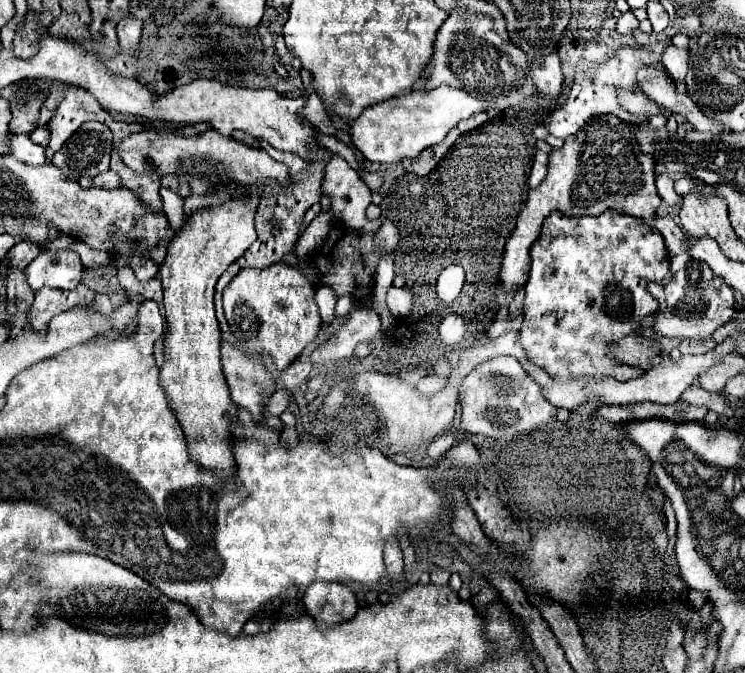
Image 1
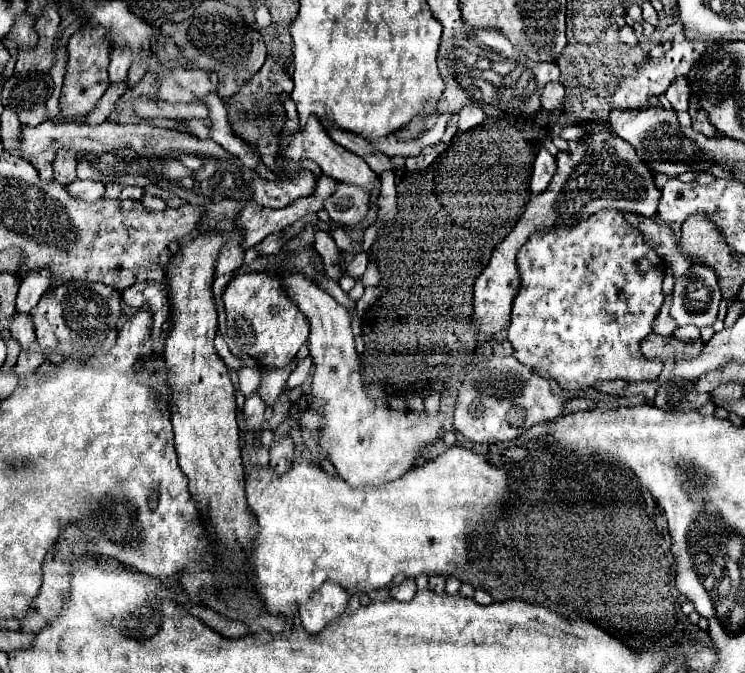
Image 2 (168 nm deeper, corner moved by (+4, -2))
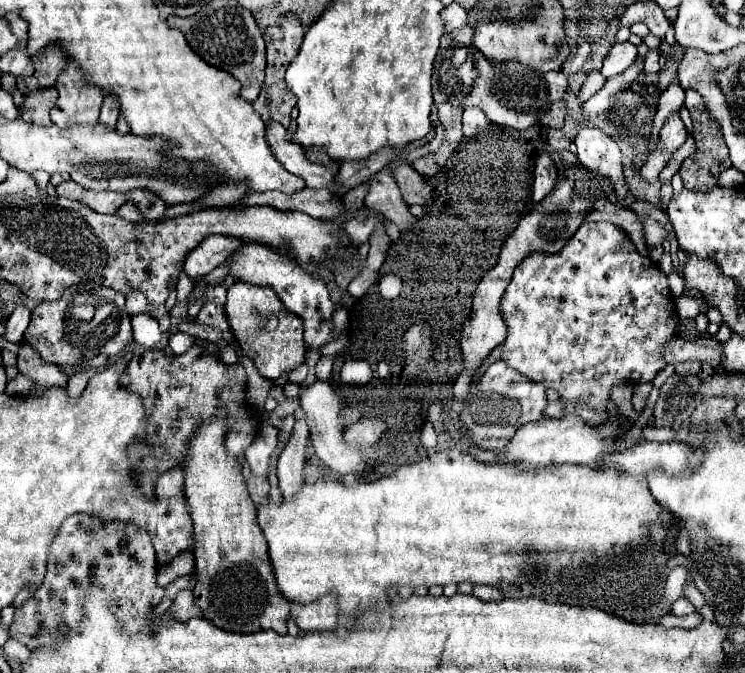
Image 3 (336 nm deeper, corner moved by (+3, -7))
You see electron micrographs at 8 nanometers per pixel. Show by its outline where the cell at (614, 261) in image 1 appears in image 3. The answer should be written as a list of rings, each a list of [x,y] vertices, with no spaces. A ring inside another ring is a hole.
[[[585,221],[557,255],[529,255],[515,269],[503,293],[501,315],[507,325],[501,359],[531,381],[555,389],[563,401],[585,403],[597,413],[609,411],[613,385],[653,381],[657,371],[667,365],[663,359],[663,343],[675,339],[681,325],[665,273],[657,263],[639,255],[631,239],[607,221]]]

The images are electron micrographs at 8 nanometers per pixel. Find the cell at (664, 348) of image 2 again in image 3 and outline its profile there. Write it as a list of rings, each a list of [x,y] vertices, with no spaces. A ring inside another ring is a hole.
[[[677,337],[665,349],[665,359],[667,363],[709,363],[715,371],[723,371],[723,345],[715,337],[699,337],[695,341],[685,341]]]

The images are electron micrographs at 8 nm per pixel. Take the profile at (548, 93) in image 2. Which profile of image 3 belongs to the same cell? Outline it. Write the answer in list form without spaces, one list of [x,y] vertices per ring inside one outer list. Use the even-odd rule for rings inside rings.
[[[555,101],[551,105],[551,109],[541,117],[541,125],[547,127],[547,129],[561,129],[563,121],[565,121],[565,115],[567,115],[565,101]]]

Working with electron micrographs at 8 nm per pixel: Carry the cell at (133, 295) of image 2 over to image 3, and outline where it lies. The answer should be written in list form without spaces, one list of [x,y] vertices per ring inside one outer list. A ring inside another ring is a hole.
[[[133,291],[131,295],[127,295],[127,311],[131,315],[147,311],[147,299],[145,299],[145,295],[141,291]]]

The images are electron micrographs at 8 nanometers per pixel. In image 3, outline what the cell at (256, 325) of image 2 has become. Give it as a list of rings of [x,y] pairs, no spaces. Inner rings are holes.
[[[237,281],[227,291],[225,315],[243,353],[253,359],[257,371],[267,379],[277,379],[281,373],[297,369],[305,361],[303,323],[297,315],[283,307],[283,301],[269,287],[255,287]]]

